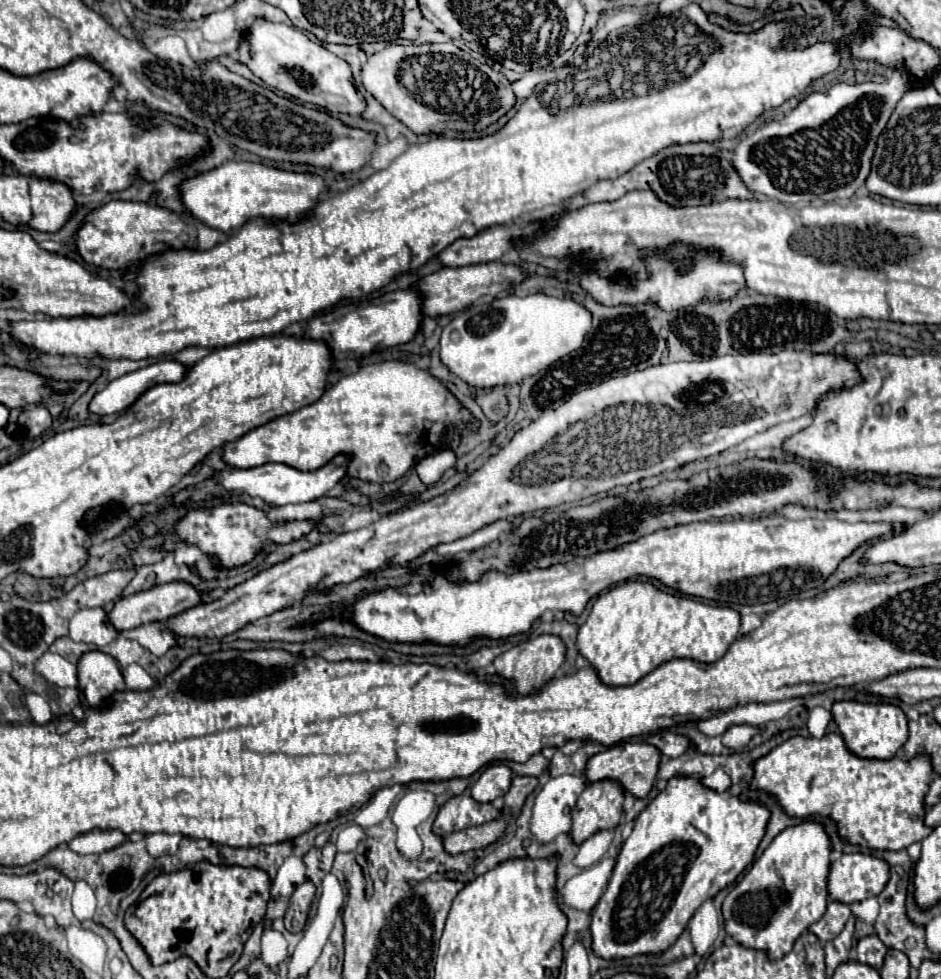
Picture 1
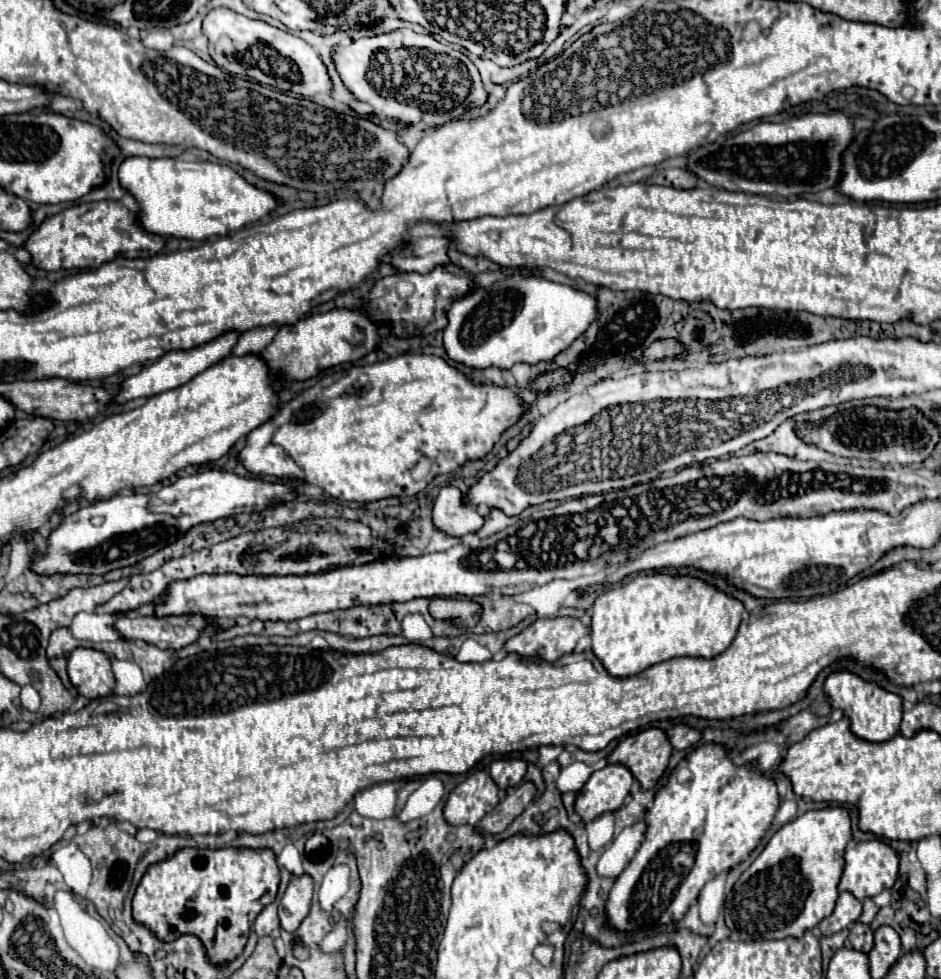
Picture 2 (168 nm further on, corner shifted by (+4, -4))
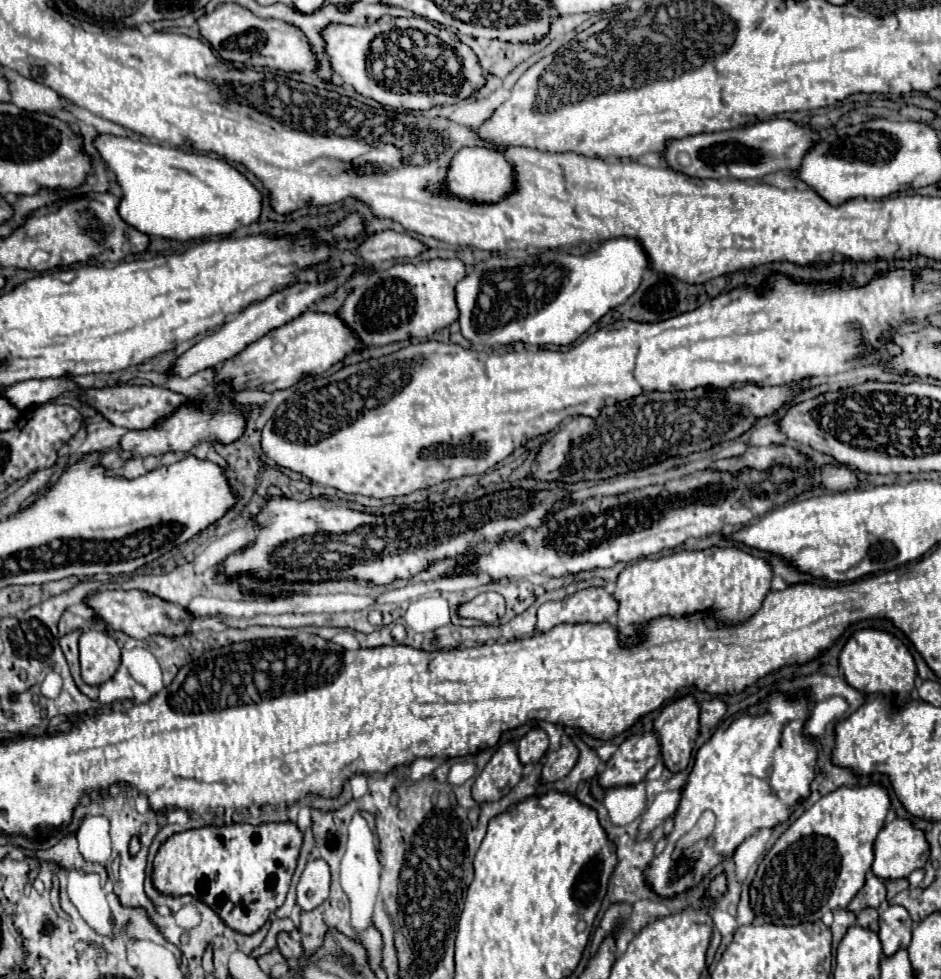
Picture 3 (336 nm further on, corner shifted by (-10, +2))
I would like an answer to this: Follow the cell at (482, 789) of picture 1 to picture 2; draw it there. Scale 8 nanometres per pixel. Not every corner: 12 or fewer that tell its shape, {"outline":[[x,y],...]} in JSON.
{"outline":[[494,760],[488,774],[500,790],[522,782],[526,762]]}

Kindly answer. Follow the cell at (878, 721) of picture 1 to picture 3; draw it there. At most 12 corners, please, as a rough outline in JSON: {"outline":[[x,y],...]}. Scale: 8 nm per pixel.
{"outline":[[856,630],[840,652],[846,682],[908,700],[916,664],[886,630]]}

